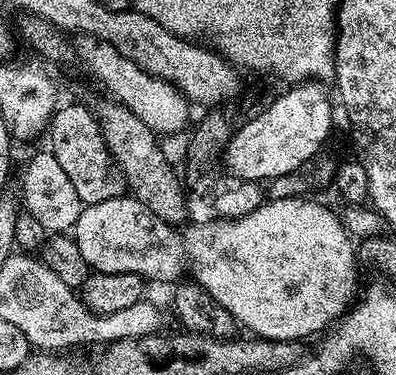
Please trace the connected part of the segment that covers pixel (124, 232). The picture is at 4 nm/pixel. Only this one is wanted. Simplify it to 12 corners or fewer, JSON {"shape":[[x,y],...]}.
{"shape":[[311,197],[181,231],[89,203],[93,272],[187,277],[245,332],[319,336],[357,296],[353,236]]}

